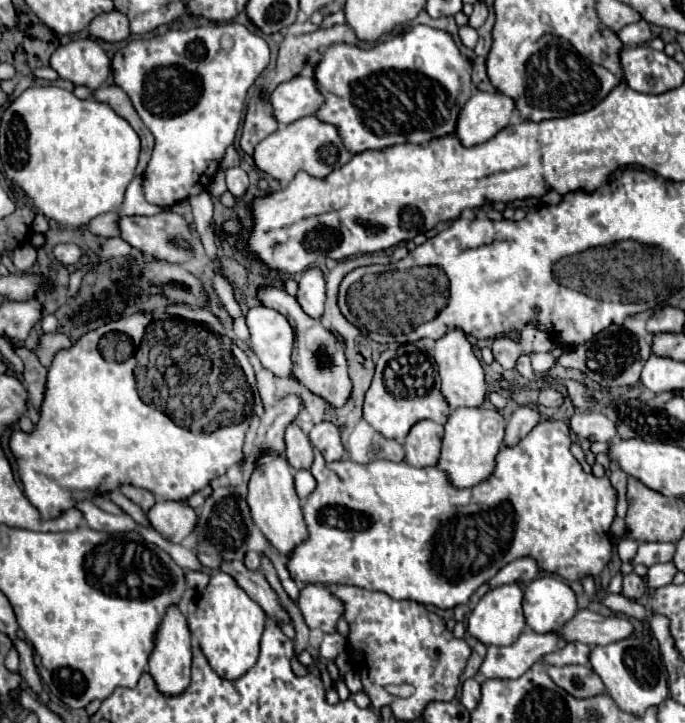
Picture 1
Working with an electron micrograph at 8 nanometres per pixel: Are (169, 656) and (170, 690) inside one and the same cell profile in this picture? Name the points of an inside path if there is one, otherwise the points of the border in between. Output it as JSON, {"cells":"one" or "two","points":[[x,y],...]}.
{"cells":"one","points":[[170,673]]}

